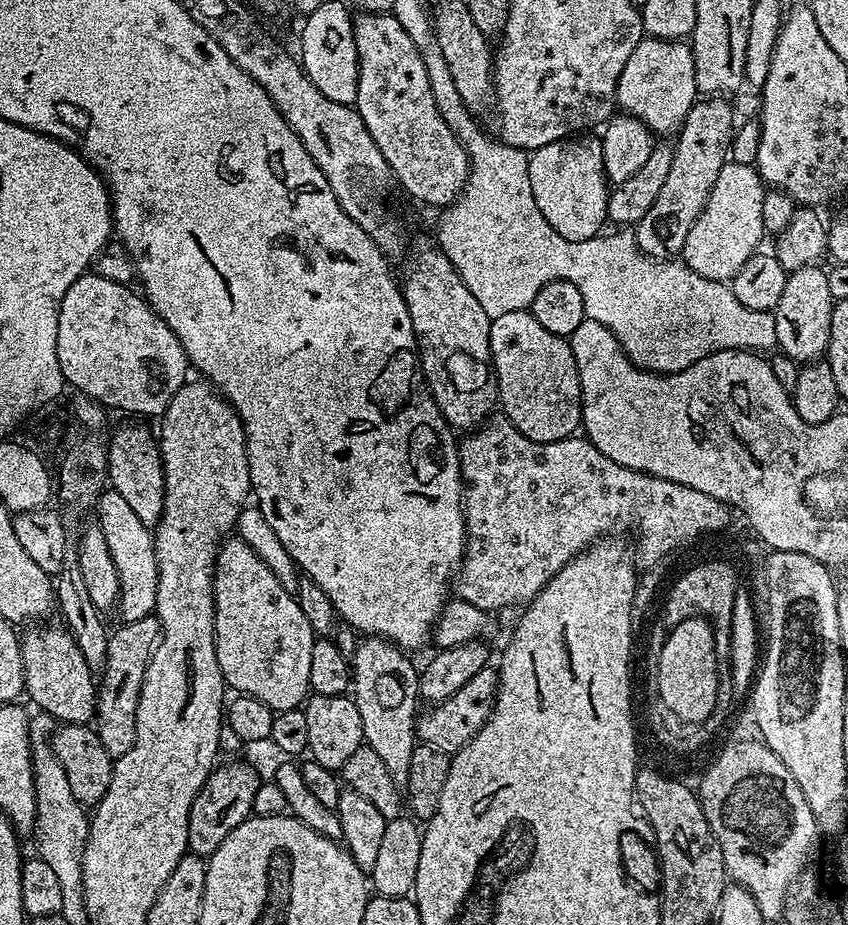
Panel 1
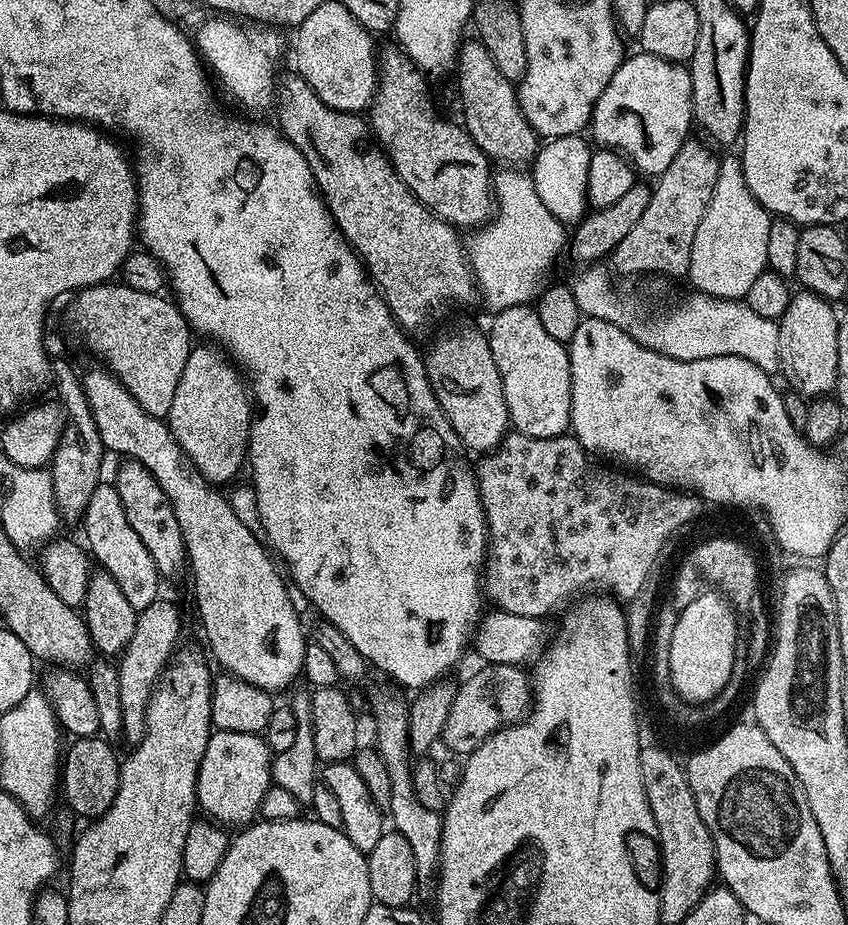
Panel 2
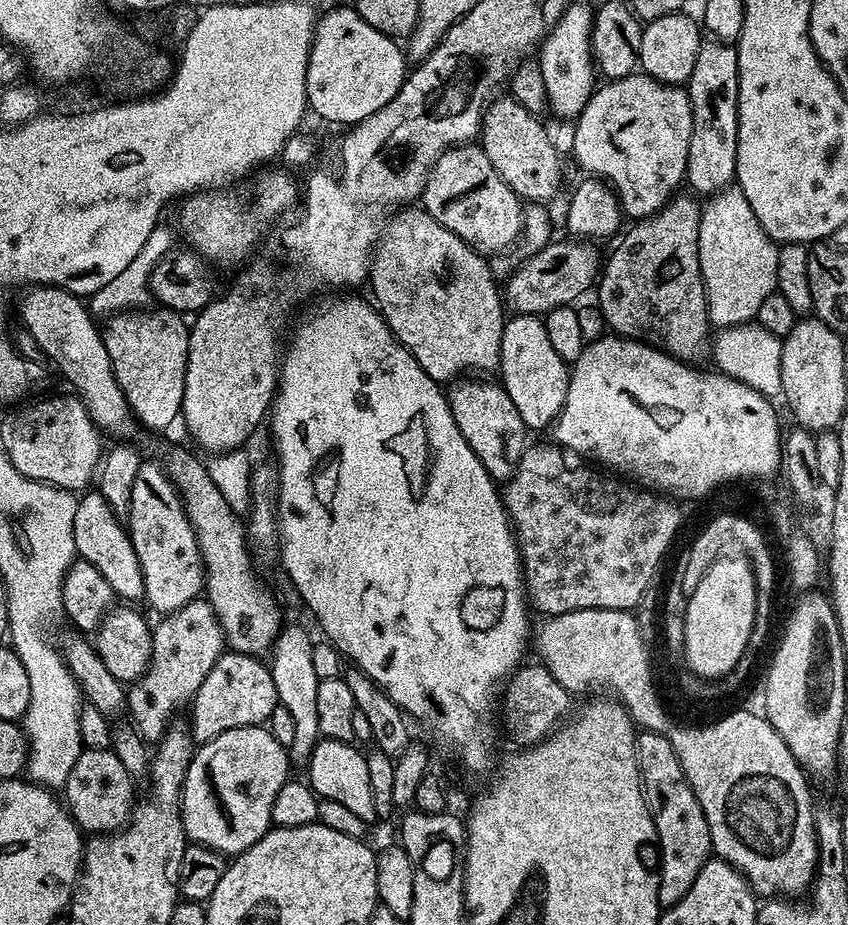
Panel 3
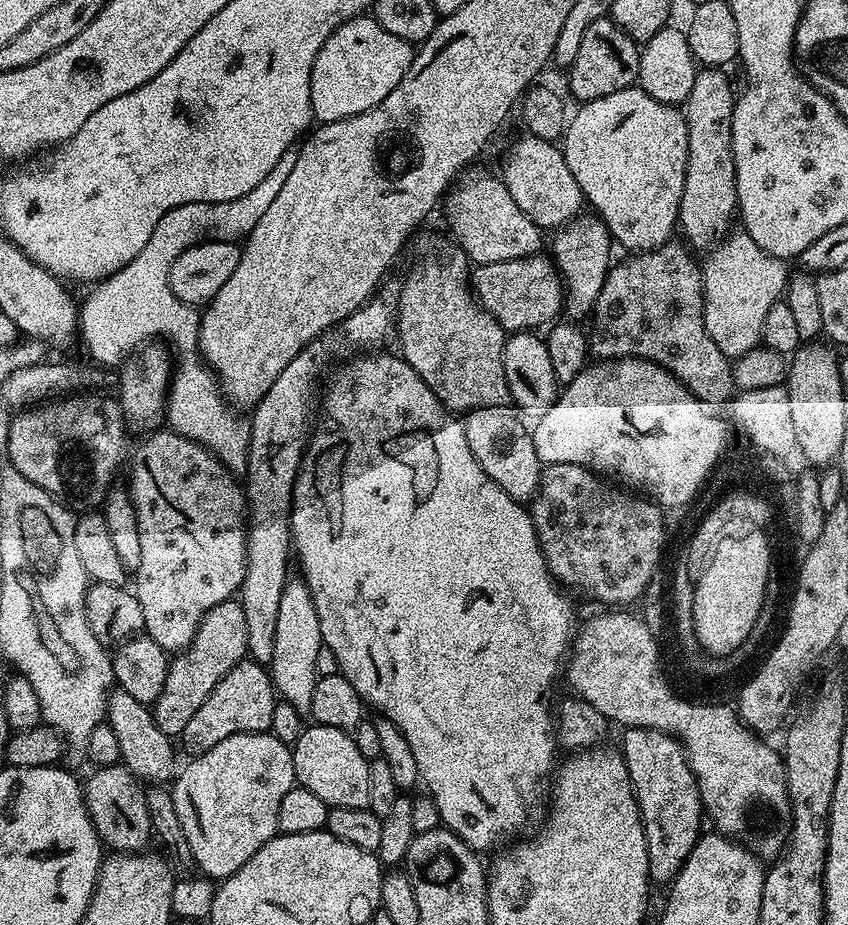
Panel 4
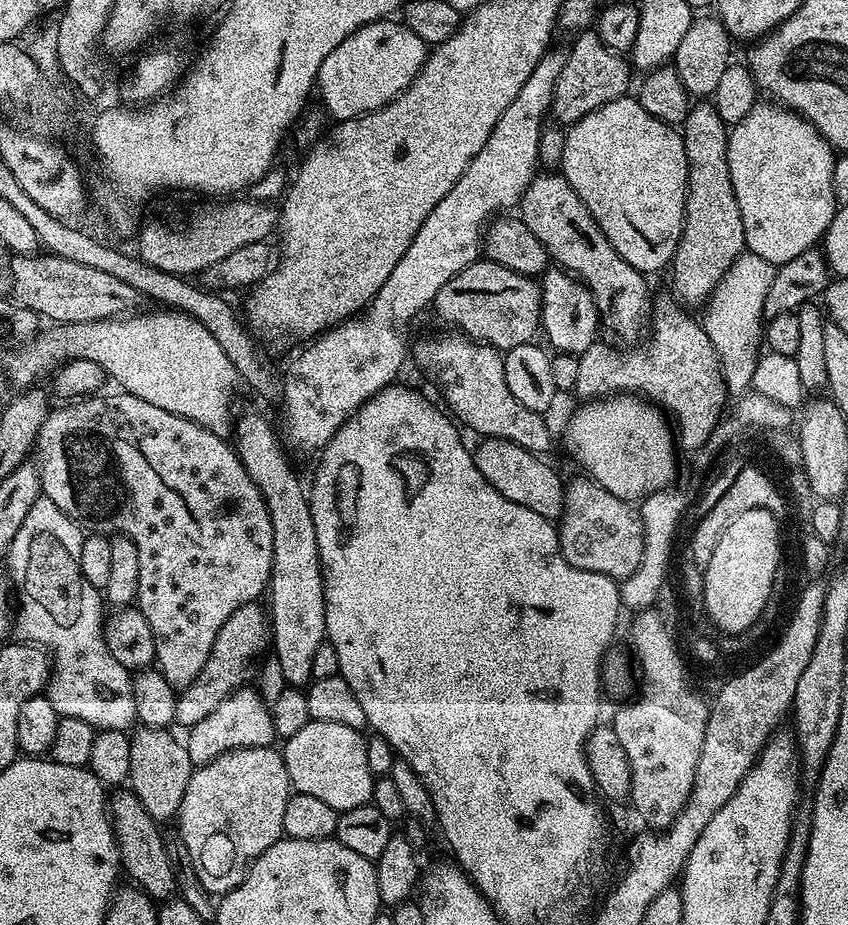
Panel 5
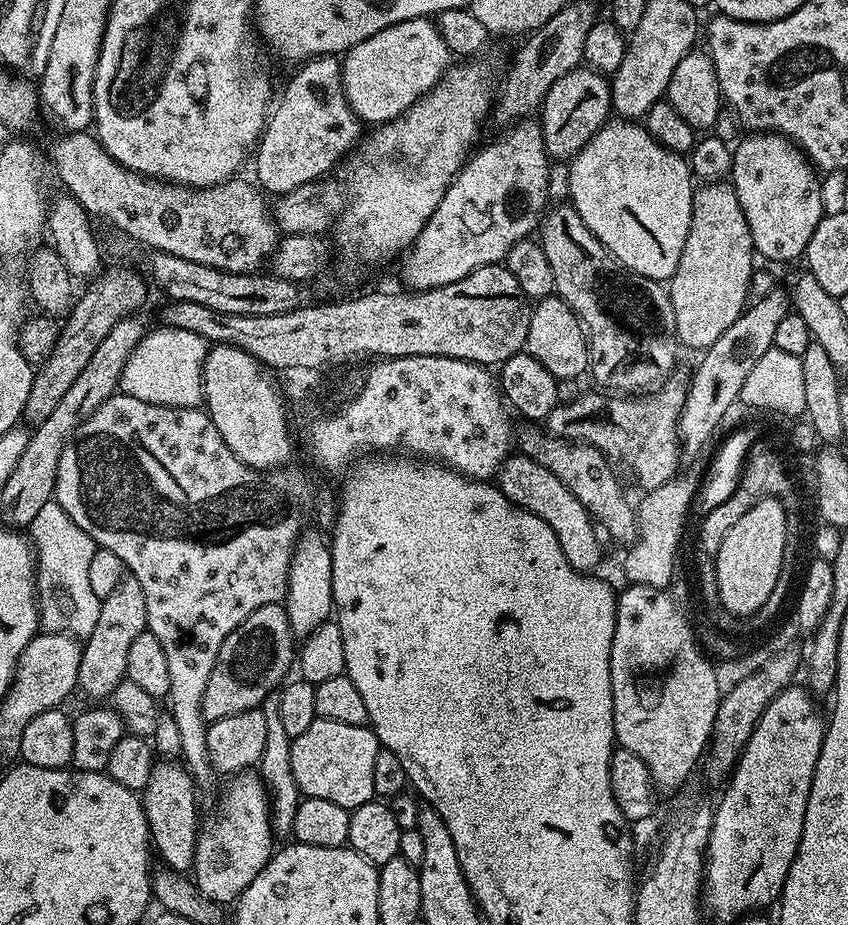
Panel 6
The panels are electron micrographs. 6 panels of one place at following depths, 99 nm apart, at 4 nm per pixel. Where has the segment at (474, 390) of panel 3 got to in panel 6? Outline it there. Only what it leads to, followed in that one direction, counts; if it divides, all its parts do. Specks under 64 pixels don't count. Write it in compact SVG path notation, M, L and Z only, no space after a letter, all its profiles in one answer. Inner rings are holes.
M512 454L500 467L494 480L506 499L542 518L542 522L546 522L550 530L554 530L558 546L562 546L562 554L566 554L566 562L570 562L572 568L585 574L596 570L592 568L600 564L601 540L597 525L582 506L582 502L578 502L578 498L574 498L574 494L570 494L570 490L566 490L566 486L562 486L562 482L558 482L558 478L550 474L550 470L546 470L546 466L534 462L529 456Z

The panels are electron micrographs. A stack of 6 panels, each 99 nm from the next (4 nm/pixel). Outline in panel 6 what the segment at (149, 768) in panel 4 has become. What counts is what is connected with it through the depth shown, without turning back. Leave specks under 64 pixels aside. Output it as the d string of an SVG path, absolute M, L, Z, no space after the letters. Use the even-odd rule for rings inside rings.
M172 758L153 763L150 782L146 782L142 793L148 835L155 853L159 859L160 856L164 859L163 863L167 867L183 874L193 871L197 833L202 827L202 817L196 813L196 795L198 789L191 772L183 763Z

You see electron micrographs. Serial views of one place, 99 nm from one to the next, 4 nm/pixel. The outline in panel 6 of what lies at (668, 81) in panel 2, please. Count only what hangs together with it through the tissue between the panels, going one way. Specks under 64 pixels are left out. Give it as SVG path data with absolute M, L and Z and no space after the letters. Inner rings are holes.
M612 118L582 146L577 156L572 157L568 169L571 207L576 209L598 242L606 246L608 253L631 272L651 280L671 280L674 270L678 270L678 258L682 258L682 246L686 246L686 234L690 230L694 177L689 161L681 153L663 148L643 123Z

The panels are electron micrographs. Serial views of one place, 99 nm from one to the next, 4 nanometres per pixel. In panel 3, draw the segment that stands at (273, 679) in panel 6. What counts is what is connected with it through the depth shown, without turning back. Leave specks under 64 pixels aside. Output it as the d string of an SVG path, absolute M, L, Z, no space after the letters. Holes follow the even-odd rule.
M194 599L161 620L164 621L152 628L152 660L148 669L126 692L127 715L132 715L135 733L145 742L158 742L164 736L173 723L172 715L183 704L191 705L206 674L226 650L224 632L207 599Z

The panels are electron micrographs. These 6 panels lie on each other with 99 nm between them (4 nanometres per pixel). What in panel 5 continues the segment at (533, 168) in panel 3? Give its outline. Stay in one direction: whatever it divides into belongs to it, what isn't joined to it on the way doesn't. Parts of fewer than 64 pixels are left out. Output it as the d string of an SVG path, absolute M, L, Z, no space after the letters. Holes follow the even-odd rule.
M544 170L536 175L519 202L518 216L528 227L530 234L534 234L534 238L538 238L538 242L542 242L542 246L547 250L549 257L590 290L590 294L596 303L596 309L600 311L601 325L605 329L608 327L609 334L620 343L617 345L639 345L645 335L646 325L650 320L650 309L654 304L654 295L652 296L647 282L644 281L647 280L645 273L639 272L634 266L630 266L630 262L626 262L616 253L614 246L610 246L606 234L602 234L598 222L594 222L590 210L586 210L582 198L578 198L574 186L570 186L570 182L563 174Z

